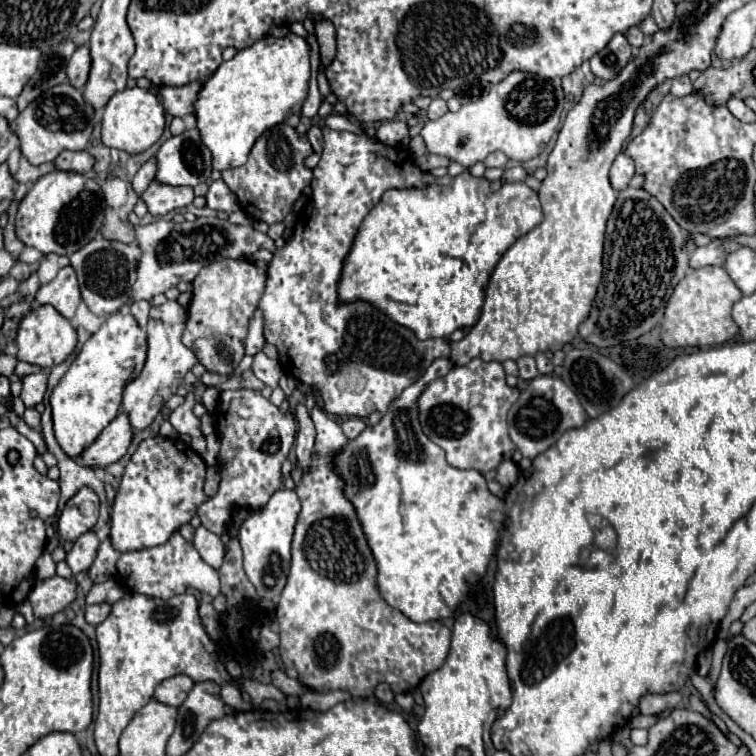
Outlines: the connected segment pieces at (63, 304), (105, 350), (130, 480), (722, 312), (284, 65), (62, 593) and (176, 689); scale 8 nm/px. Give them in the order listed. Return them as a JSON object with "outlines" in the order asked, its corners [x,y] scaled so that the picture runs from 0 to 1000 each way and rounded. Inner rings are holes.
{"outlines":[[[[83,353],[67,374],[52,380],[46,396],[52,403],[70,403],[83,419],[97,422],[99,409],[107,401],[99,358],[94,353]]],[[[168,411],[144,417],[134,435],[123,440],[120,448],[107,459],[65,525],[73,581],[91,604],[104,604],[104,599],[123,586],[126,578],[155,552],[160,536],[160,512],[165,512],[176,485],[187,483],[192,464],[192,438]]],[[[213,575],[187,583],[165,618],[157,652],[147,671],[149,724],[168,731],[216,721],[229,702],[250,692],[261,671],[274,663],[269,652],[271,620],[271,610],[250,589],[229,586]]],[[[927,353],[914,358],[898,377],[880,406],[874,451],[882,459],[946,459],[967,451],[975,443],[975,427],[967,419],[967,406],[978,398],[980,385],[967,372],[956,353]]],[[[382,44],[374,52],[351,49],[348,54],[340,54],[337,60],[313,67],[313,73],[308,78],[295,81],[287,89],[287,94],[269,107],[269,112],[261,123],[261,131],[255,136],[255,144],[258,144],[266,187],[282,205],[282,224],[295,226],[295,224],[324,218],[337,184],[348,173],[353,173],[356,168],[361,168],[366,163],[374,163],[388,149],[398,149],[398,139],[406,128],[409,94],[411,94],[411,89],[409,89],[406,54],[401,49]]],[[[78,761],[60,769],[49,769],[38,784],[44,813],[49,819],[60,819],[65,813],[83,808],[97,792],[99,792],[99,771]]],[[[234,893],[234,896],[218,898],[205,911],[205,925],[210,930],[226,933],[226,935],[237,935],[245,927],[247,917],[253,914],[253,906],[255,906],[255,898],[250,898],[247,893]]]]}

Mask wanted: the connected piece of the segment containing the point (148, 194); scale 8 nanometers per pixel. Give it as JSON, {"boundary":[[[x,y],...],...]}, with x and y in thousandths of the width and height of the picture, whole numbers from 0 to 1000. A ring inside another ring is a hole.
{"boundary":[[[202,239],[194,247],[194,253],[187,258],[187,263],[194,269],[194,276],[200,284],[213,287],[213,284],[221,284],[224,279],[253,271],[255,250],[253,247],[226,247],[226,245]]]}

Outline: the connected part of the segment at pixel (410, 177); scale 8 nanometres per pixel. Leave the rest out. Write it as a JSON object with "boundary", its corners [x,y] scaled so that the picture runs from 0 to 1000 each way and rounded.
{"boundary":[[[435,168],[427,171],[430,197],[425,202],[422,218],[414,224],[411,239],[411,269],[403,282],[390,295],[388,313],[380,319],[374,329],[366,329],[361,345],[353,356],[353,382],[343,398],[351,419],[351,448],[369,462],[369,480],[374,488],[422,515],[430,544],[448,552],[488,552],[493,544],[509,546],[512,538],[528,528],[533,515],[546,509],[554,499],[560,499],[565,483],[575,478],[575,472],[594,472],[594,451],[591,448],[565,448],[554,451],[546,438],[520,427],[504,411],[483,398],[470,398],[462,403],[446,401],[446,372],[451,366],[454,343],[464,329],[472,300],[480,287],[501,269],[504,258],[515,250],[562,250],[567,245],[594,245],[599,234],[573,234],[560,229],[546,218],[546,208],[538,197],[512,194],[496,184],[480,179],[467,179],[462,173],[440,173]]]}

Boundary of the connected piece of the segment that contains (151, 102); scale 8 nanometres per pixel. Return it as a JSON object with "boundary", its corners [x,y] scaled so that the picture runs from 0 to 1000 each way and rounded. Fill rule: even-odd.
{"boundary":[[[176,115],[176,118],[155,120],[139,139],[134,184],[142,194],[152,194],[152,197],[160,197],[160,200],[168,200],[176,205],[176,202],[187,202],[187,200],[197,197],[202,189],[208,189],[210,181],[216,179],[216,168],[218,168],[218,144],[210,131],[208,118]]]}

